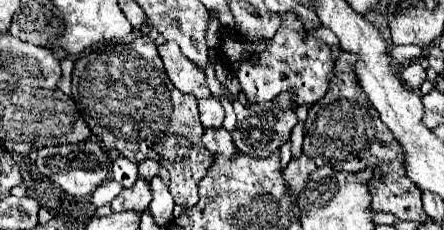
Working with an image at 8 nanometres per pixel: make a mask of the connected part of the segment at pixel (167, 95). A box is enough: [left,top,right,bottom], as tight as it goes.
[72,37,214,209]

